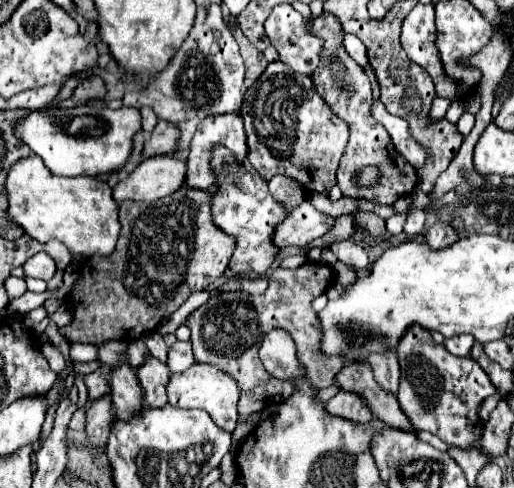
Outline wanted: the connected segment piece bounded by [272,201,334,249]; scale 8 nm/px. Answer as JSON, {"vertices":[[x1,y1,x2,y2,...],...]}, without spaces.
{"vertices":[[304,201,300,207,296,207,272,233,272,241,276,241,276,247,302,247,318,237,322,237,330,227,334,225,334,219,316,211,308,201]]}

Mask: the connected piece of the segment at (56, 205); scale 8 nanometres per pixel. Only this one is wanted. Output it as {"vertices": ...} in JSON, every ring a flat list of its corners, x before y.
{"vertices":[[28,155,8,171,4,193,8,197,8,221,22,227,24,233,40,243,58,239,72,255,108,255,112,253,120,223,118,205,112,199,112,189,92,177,56,177,40,157]]}

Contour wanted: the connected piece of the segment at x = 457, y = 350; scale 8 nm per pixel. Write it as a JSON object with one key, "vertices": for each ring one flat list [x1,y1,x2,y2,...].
{"vertices":[[460,335,444,341,444,347,456,357,470,357,472,345,474,345,474,337,468,337,468,335]]}

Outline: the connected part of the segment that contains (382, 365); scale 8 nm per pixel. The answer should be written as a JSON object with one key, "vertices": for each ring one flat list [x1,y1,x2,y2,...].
{"vertices":[[386,351,386,353,374,353,368,357,368,363,374,371,374,379,378,381,378,385,396,395,398,387,400,387,400,365,396,359,394,351]]}

